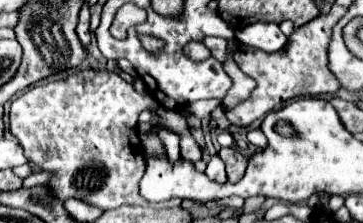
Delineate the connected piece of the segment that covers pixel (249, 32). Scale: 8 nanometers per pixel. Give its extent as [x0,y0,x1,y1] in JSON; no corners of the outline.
[236,23,288,53]

